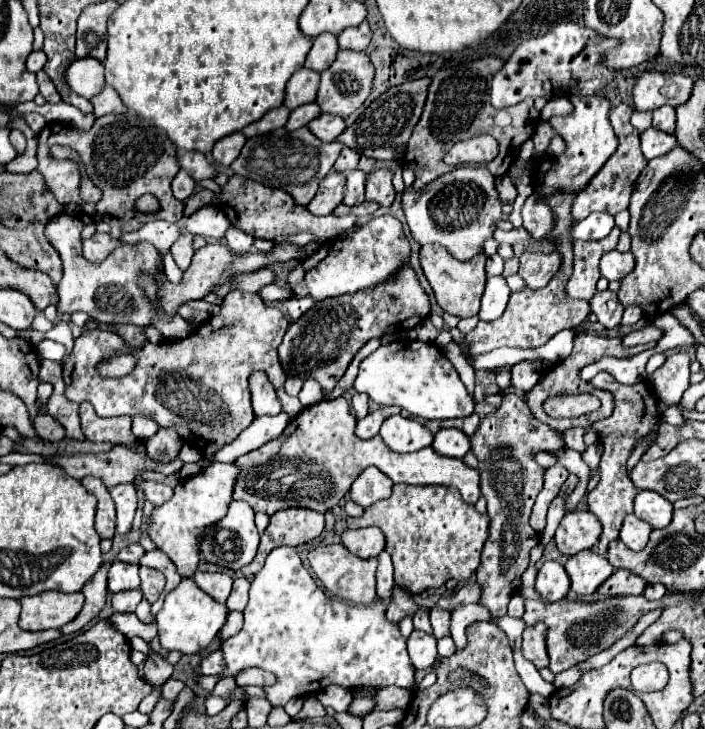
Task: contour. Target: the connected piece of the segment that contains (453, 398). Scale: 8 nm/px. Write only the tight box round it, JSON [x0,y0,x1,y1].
[354,341,476,421]

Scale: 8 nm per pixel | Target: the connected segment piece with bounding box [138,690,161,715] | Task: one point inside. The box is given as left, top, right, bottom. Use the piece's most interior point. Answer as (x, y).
(146, 706)

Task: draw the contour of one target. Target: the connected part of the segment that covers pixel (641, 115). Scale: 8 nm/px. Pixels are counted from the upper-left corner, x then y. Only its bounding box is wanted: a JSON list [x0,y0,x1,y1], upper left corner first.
[630,111,652,131]

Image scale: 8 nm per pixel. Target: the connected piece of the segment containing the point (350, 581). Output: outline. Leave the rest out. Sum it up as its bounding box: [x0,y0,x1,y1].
[310,545,378,603]

